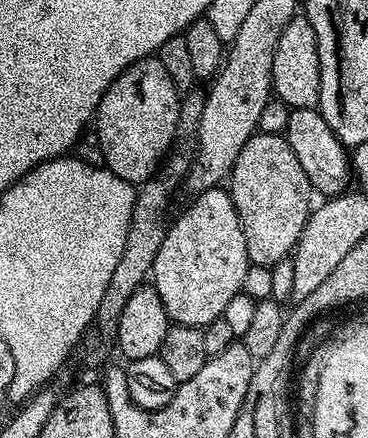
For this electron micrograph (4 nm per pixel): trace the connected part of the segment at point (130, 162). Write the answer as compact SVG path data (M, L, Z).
M155 56L134 62L106 90L100 99L94 117L96 136L100 139L100 152L104 155L103 167L110 169L118 178L139 186L157 175L156 167L164 151L178 136L180 126L181 93L170 82L166 66Z

